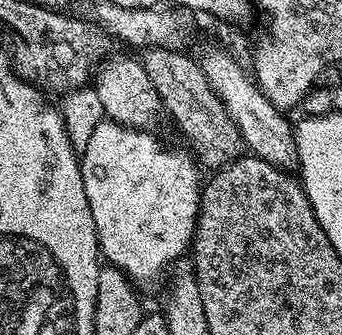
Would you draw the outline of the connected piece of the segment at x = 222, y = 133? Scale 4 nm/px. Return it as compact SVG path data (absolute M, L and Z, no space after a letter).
M157 45L143 50L142 60L154 91L158 91L163 112L168 112L176 120L178 128L192 143L191 150L199 164L208 171L219 171L232 161L245 156L246 144L234 119L224 110L222 99L210 87L206 75L200 70L199 60L187 57L187 52L179 49L163 49Z

